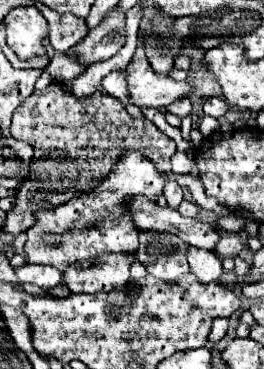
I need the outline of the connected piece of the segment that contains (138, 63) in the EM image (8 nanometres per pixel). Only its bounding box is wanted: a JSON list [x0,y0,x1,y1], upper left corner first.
[123,44,193,108]

